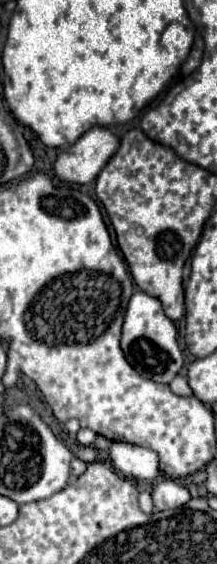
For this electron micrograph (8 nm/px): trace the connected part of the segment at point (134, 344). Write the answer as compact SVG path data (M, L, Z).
M135 292L129 300L125 320L123 320L123 334L121 334L121 350L127 362L143 376L153 382L169 384L183 366L183 354L177 346L177 330L173 322L165 316L161 302L145 292Z

